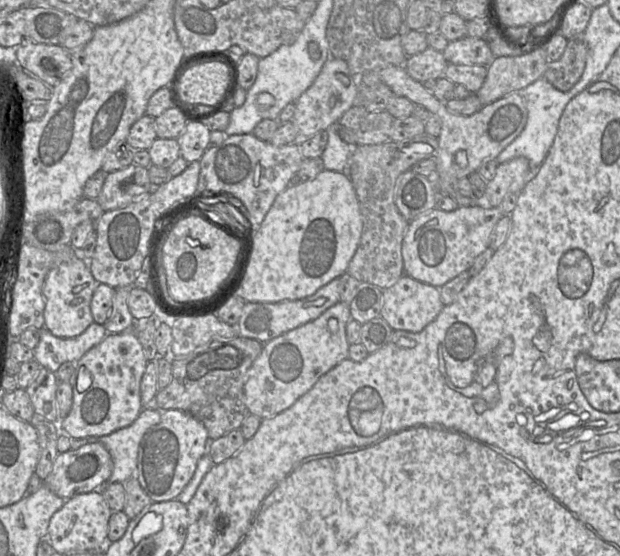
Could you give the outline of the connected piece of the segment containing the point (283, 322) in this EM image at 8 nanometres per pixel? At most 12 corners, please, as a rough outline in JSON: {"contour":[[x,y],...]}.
{"contour":[[340,278],[302,299],[245,302],[238,335],[265,344],[340,301]]}

